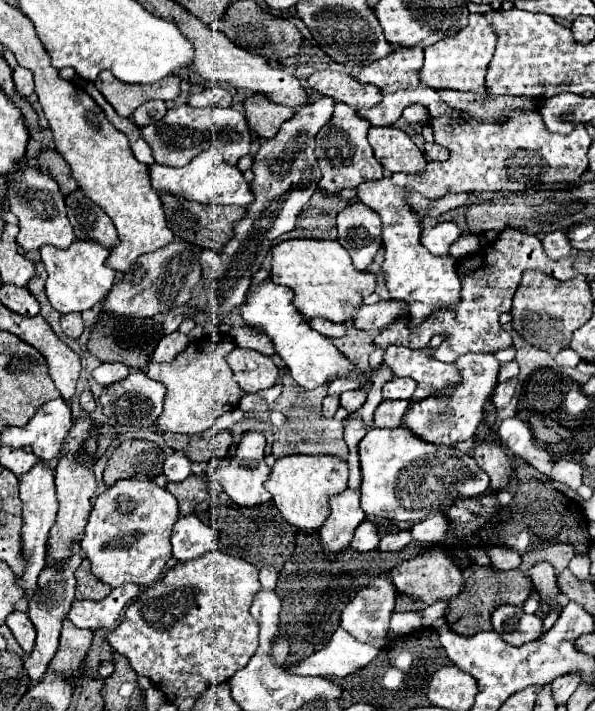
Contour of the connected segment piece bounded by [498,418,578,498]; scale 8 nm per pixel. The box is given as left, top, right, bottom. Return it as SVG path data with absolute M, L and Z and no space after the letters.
M518 418L504 420L500 424L500 428L498 428L498 440L508 450L512 450L512 454L520 456L528 464L532 464L540 474L544 474L550 480L550 484L554 484L554 488L558 492L562 492L568 498L576 498L578 496L574 488L570 488L566 484L560 484L560 482L552 478L552 466L554 466L554 462L552 462L548 450L542 448L542 446L538 446L538 442L534 440L528 424L524 424Z

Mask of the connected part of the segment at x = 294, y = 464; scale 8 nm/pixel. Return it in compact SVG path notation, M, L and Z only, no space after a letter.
M284 456L276 460L264 486L272 494L274 504L286 522L306 532L314 532L330 516L328 496L344 492L348 488L348 462L336 456Z

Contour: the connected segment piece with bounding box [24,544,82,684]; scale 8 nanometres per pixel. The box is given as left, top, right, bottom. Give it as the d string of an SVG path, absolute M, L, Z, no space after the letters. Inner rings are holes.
M74 544L74 554L70 560L60 562L58 566L48 566L42 570L42 574L38 576L38 586L34 590L34 596L30 600L30 610L28 616L36 628L36 644L34 650L24 658L24 670L28 672L30 682L38 682L46 670L50 660L54 658L54 652L58 650L58 638L60 638L60 628L62 628L62 620L66 618L70 604L74 600L74 588L76 588L76 578L74 572L80 566L82 558L80 558L80 544Z

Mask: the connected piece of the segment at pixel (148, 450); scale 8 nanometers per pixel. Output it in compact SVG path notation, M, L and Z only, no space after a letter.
M148 440L122 442L106 462L104 484L112 486L120 478L154 480L162 474L164 454L158 444Z

